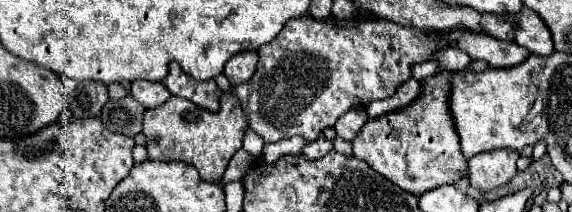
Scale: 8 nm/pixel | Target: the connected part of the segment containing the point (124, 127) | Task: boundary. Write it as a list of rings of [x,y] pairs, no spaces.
[[[125,96],[121,100],[109,100],[101,110],[101,122],[107,130],[115,134],[125,134],[135,138],[141,132],[145,108],[135,102],[133,96]]]

